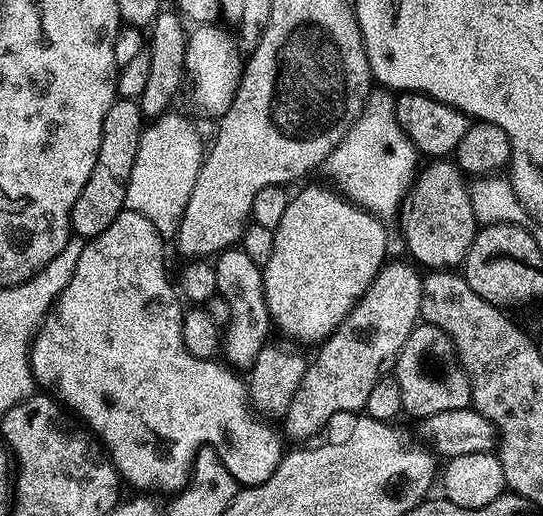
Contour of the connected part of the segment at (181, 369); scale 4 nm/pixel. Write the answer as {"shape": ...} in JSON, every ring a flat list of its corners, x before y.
{"shape":[[124,209,104,233,81,244,82,252,66,288,59,290,58,299,30,344,30,368,35,384,53,392,98,436,119,476,134,487,156,487,160,491,185,487,194,456,207,445,218,454,237,483,242,487,258,487,280,465,283,436,278,436,266,424,269,422,256,414,247,380,243,376,241,379,233,366,192,357,184,349,184,307,178,304,180,295,175,284,173,287,166,276,162,243,163,236,146,215]]}

